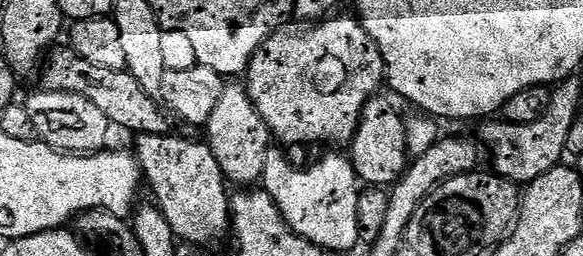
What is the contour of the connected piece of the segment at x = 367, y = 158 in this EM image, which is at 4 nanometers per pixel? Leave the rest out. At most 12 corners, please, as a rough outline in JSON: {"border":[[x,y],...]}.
{"border":[[368,101],[350,143],[365,187],[390,188],[410,165],[397,103]]}

